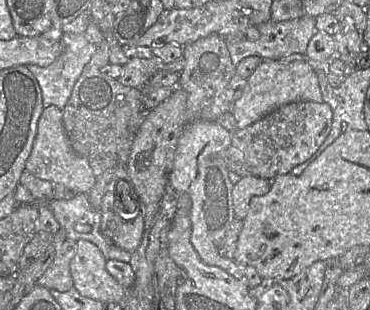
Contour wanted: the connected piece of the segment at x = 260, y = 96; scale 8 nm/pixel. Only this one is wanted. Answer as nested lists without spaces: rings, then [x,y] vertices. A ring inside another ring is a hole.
[[[264,60],[247,78],[243,93],[234,101],[231,113],[235,117],[236,128],[243,129],[285,104],[303,101],[323,101],[318,75],[309,62]]]

